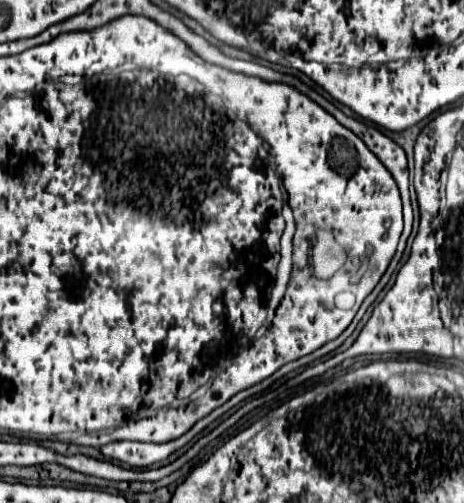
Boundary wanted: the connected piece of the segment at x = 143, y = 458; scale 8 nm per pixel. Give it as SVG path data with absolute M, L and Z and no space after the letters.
M187 432L177 438L162 444L145 442L111 442L101 448L103 456L109 460L117 460L123 464L129 464L133 468L145 468L155 462L165 460L169 454L177 452L187 444Z

